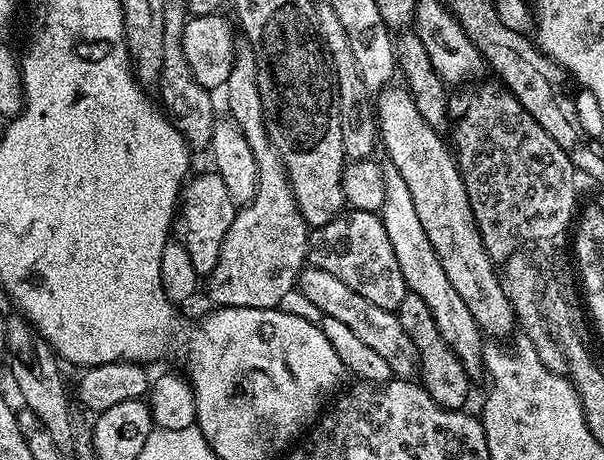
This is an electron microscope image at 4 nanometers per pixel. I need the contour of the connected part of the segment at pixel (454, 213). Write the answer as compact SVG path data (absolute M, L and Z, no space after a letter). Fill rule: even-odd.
M403 85L385 87L379 92L374 106L379 142L388 150L389 162L402 173L402 181L406 181L410 189L414 210L422 221L422 229L426 229L426 237L430 237L430 245L434 245L434 253L438 253L438 261L442 261L442 269L446 269L446 277L450 277L450 285L454 285L462 301L466 301L466 309L470 309L485 336L500 337L496 335L515 332L518 327L516 311L508 299L497 264L482 245L466 185L460 175L460 164L445 136L426 125L422 113L418 113L415 99Z

